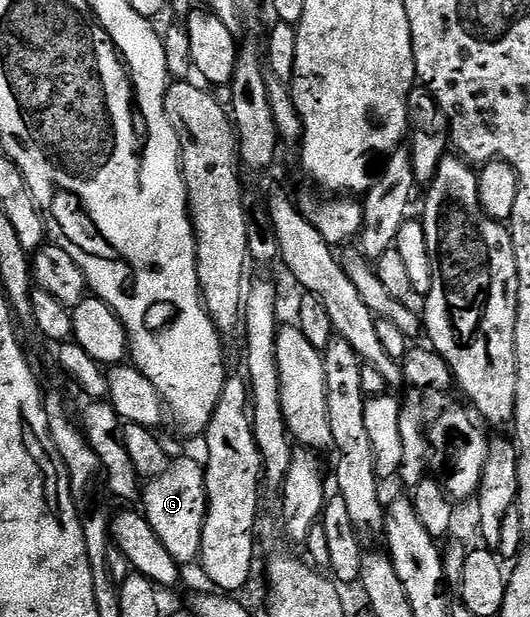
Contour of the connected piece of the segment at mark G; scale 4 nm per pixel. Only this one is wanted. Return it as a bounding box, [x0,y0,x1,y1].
[141,458,207,567]

